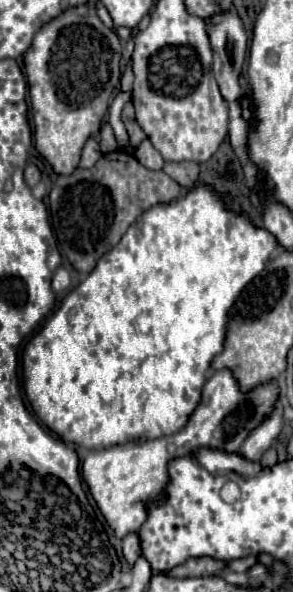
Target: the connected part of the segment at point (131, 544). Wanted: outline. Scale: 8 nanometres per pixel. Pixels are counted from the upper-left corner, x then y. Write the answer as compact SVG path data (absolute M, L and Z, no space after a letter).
M131 532L123 538L123 554L125 554L125 560L129 562L129 566L133 566L133 562L141 556L141 540L139 540L137 532Z

